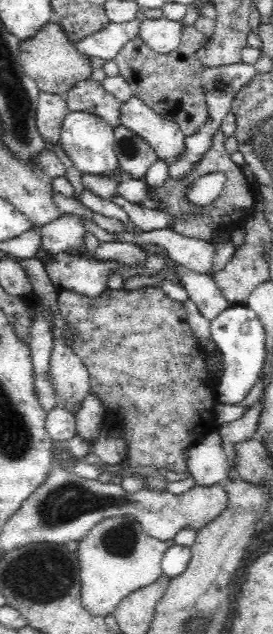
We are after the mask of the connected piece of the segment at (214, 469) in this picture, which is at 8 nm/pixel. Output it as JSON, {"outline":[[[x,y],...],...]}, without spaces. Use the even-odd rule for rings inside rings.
{"outline":[[[214,430],[189,447],[187,472],[196,480],[197,486],[210,487],[233,475],[232,463],[228,461],[222,443],[218,431]]]}

